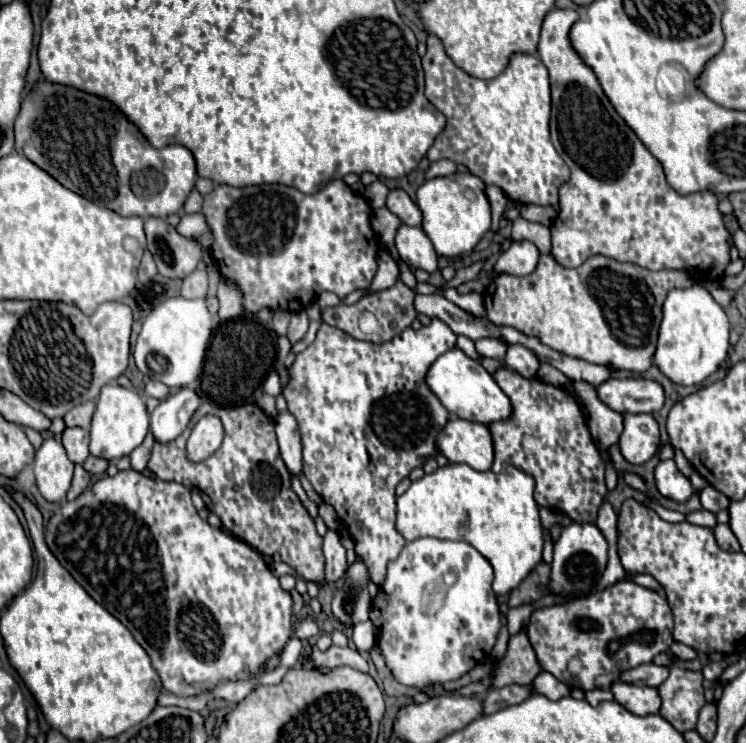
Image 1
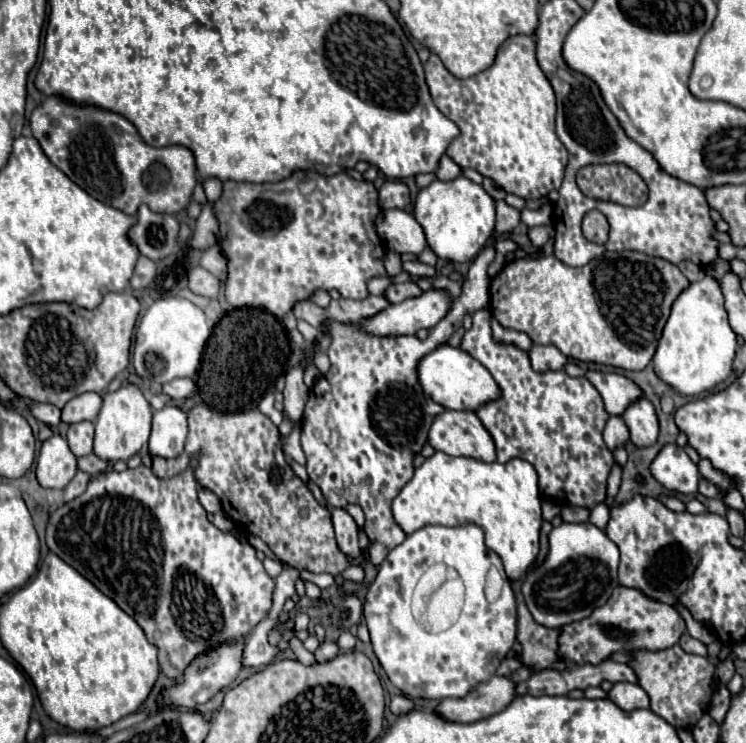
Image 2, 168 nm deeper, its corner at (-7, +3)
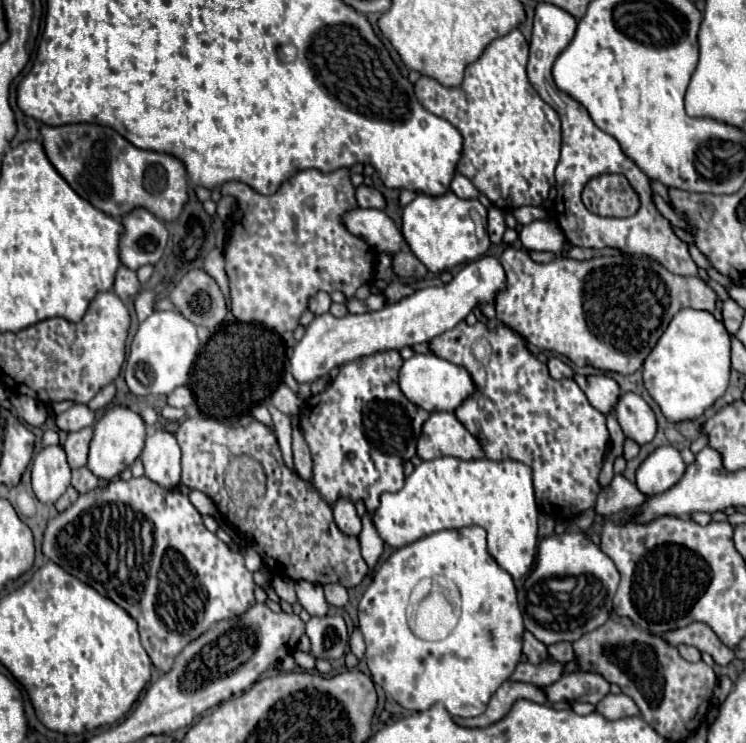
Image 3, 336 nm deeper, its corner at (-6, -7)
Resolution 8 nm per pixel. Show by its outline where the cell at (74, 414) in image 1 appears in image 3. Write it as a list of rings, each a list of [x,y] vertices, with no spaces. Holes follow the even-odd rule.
[[[75,403],[67,411],[59,413],[55,417],[55,421],[57,421],[57,427],[61,431],[71,433],[71,431],[79,431],[83,427],[95,425],[95,411],[85,403]]]

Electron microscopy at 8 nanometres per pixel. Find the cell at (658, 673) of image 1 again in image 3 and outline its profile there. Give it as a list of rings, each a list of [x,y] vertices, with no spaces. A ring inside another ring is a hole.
[[[575,671],[569,675],[563,675],[559,681],[555,681],[549,687],[543,687],[547,701],[553,705],[567,701],[589,701],[589,703],[599,703],[607,693],[609,693],[609,683],[605,681],[603,675],[599,673],[585,673],[585,671]]]

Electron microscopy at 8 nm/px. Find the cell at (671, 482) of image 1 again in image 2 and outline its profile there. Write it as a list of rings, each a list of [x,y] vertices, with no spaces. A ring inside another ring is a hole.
[[[666,443],[660,449],[660,453],[654,457],[650,465],[650,473],[668,491],[676,491],[682,495],[698,493],[698,479],[700,479],[698,467],[676,443]]]

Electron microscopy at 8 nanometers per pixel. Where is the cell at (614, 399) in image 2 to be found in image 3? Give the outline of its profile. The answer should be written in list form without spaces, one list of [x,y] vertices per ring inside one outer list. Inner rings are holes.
[[[575,375],[573,379],[581,387],[581,391],[587,395],[589,403],[605,415],[617,405],[617,401],[621,397],[621,389],[619,389],[617,381],[613,381],[611,377],[605,377],[605,375],[589,375],[589,377]]]

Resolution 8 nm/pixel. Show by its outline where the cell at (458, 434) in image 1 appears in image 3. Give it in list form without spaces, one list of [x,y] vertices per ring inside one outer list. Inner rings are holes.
[[[431,413],[417,441],[417,455],[425,461],[445,455],[461,461],[473,461],[481,459],[485,453],[479,441],[453,413]]]

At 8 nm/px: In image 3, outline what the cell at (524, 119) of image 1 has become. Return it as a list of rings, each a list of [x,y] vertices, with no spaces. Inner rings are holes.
[[[513,29],[509,35],[495,39],[479,61],[467,67],[465,79],[459,87],[443,87],[431,77],[421,77],[415,83],[415,95],[421,105],[433,115],[447,119],[463,135],[463,153],[457,163],[457,171],[465,175],[487,199],[499,209],[517,209],[517,207],[541,207],[549,195],[549,189],[555,187],[555,167],[559,163],[561,149],[561,123],[559,115],[549,103],[545,103],[533,85],[527,79],[527,55],[529,43],[519,29]]]

